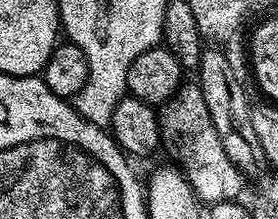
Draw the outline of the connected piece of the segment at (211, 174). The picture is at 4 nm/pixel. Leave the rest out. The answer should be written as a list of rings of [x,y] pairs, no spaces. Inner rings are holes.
[[[197,83],[187,84],[180,84],[179,90],[158,110],[162,144],[165,149],[167,145],[168,155],[176,161],[172,162],[187,178],[200,202],[236,200],[245,184],[243,172],[225,155],[225,147],[221,147],[221,138],[217,136],[217,127],[213,127],[201,87]]]

